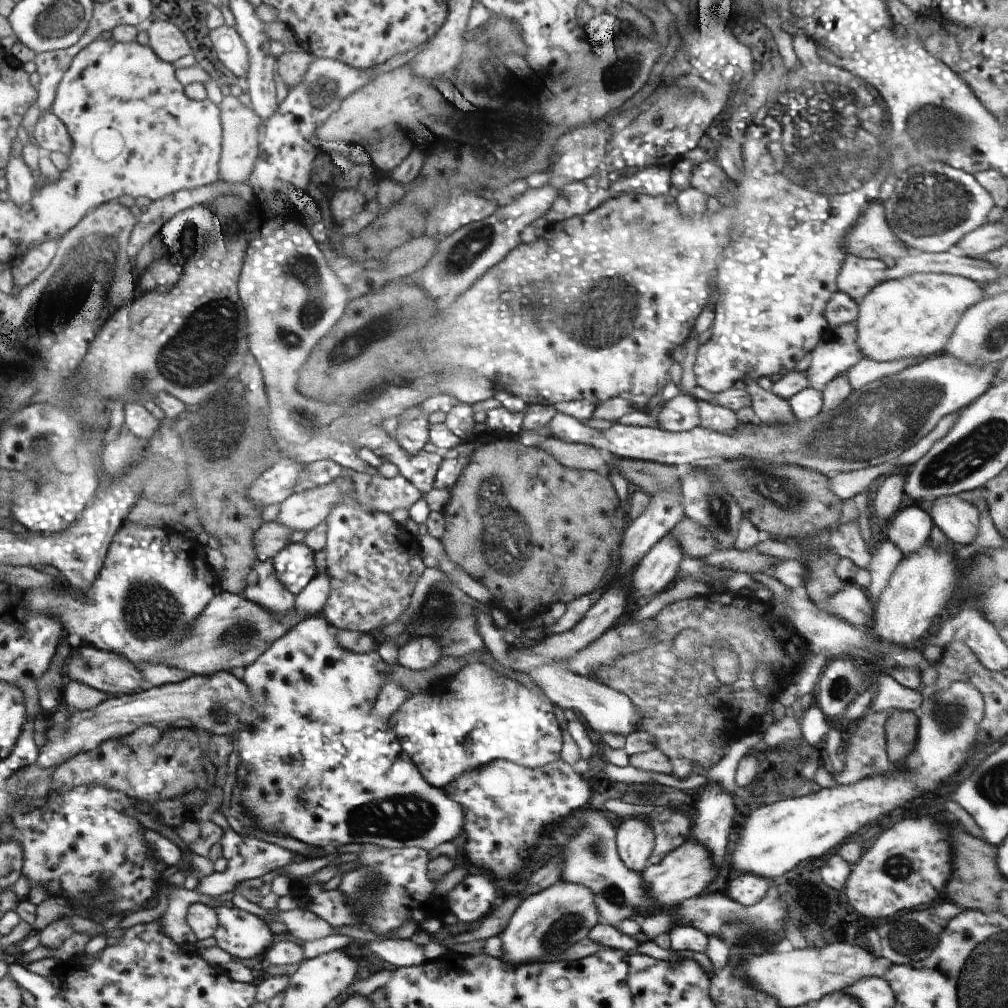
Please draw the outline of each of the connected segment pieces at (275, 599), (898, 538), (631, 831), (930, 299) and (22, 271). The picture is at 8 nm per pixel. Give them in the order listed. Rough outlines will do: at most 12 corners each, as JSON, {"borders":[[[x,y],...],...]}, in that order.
{"borders":[[[270,559],[256,561],[242,597],[277,618],[295,610]],[[907,506],[880,537],[905,556],[928,543],[927,512]],[[639,817],[623,819],[615,844],[621,862],[641,873],[654,845]],[[941,273],[881,282],[858,303],[862,360],[944,351],[977,282]],[[55,240],[29,245],[11,268],[18,288],[41,274],[53,256]]]}

